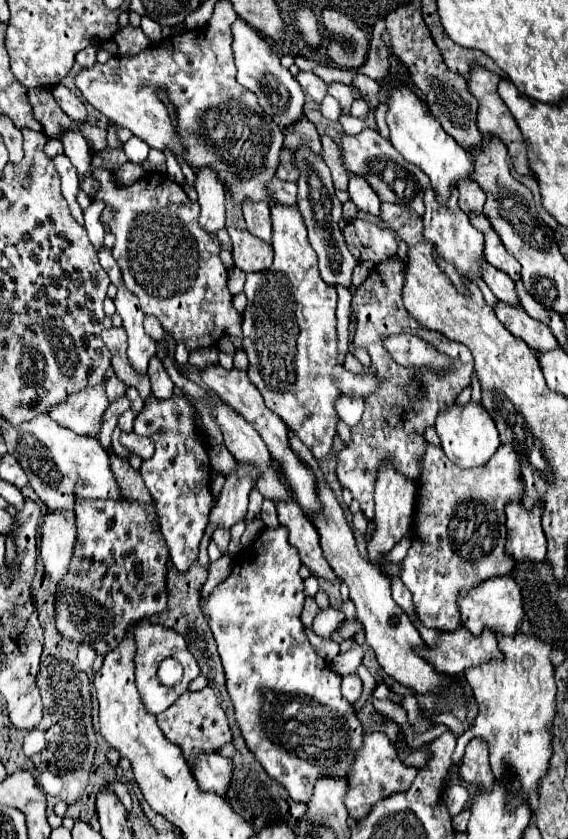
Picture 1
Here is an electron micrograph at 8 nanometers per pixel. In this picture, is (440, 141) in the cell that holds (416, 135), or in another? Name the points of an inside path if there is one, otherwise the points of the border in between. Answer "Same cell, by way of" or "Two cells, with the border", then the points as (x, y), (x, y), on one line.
Same cell, by way of (438, 143)

